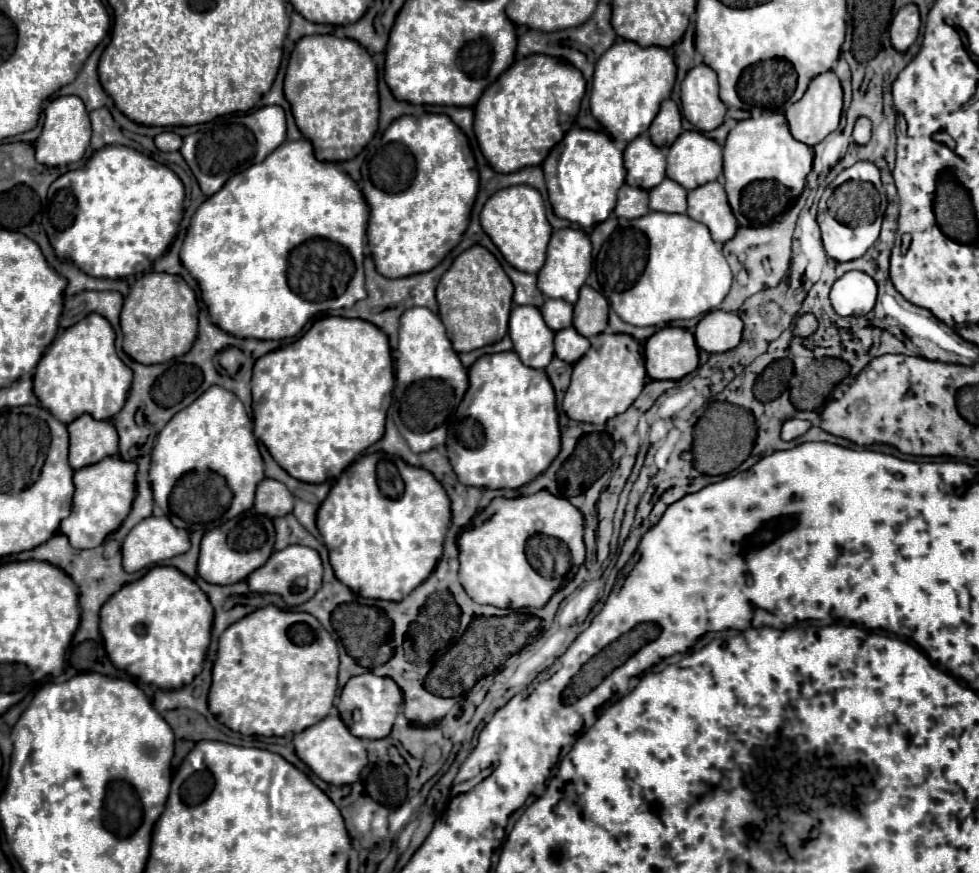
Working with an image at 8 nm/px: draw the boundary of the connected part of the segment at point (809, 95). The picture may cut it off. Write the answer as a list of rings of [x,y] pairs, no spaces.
[[[827,71],[823,75],[817,75],[811,81],[807,93],[785,111],[785,117],[787,117],[787,123],[789,123],[791,135],[797,141],[813,147],[819,141],[823,141],[831,131],[835,131],[839,127],[841,109],[843,109],[843,90],[841,83],[833,71]]]

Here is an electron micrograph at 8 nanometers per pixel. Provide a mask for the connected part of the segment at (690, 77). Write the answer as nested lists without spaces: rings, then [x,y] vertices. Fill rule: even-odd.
[[[707,65],[693,67],[681,83],[681,109],[699,131],[713,131],[723,123],[725,103],[719,99],[717,75]]]

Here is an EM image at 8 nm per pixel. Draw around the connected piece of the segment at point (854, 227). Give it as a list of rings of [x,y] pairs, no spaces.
[[[859,161],[853,167],[845,169],[833,183],[837,185],[837,189],[827,199],[827,215],[823,211],[817,215],[823,245],[831,259],[853,261],[859,259],[877,241],[881,219],[887,207],[887,195],[881,185],[879,169],[869,161]]]

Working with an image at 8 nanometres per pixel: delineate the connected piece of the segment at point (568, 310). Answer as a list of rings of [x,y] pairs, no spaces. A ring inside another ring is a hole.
[[[545,299],[541,307],[541,315],[547,327],[551,327],[551,331],[561,331],[565,327],[571,327],[573,305],[569,305],[563,299]]]

